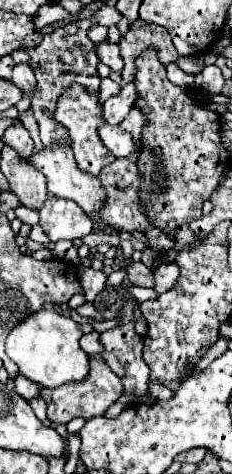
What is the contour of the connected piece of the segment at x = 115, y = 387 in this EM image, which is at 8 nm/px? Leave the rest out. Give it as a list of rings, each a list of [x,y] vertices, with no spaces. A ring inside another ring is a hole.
[[[94,354],[94,356],[90,356],[90,376],[88,376],[88,380],[82,380],[78,384],[64,384],[62,388],[54,388],[54,390],[42,388],[40,396],[48,404],[48,418],[54,424],[66,424],[76,416],[82,416],[86,420],[94,418],[94,416],[102,416],[108,410],[108,406],[112,406],[122,396],[122,382],[108,368],[104,358],[100,354]]]

